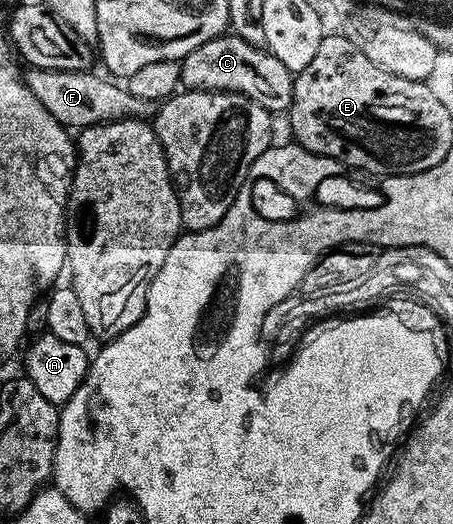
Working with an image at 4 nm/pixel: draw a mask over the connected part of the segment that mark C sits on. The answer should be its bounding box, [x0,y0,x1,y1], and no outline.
[179,33,293,113]

